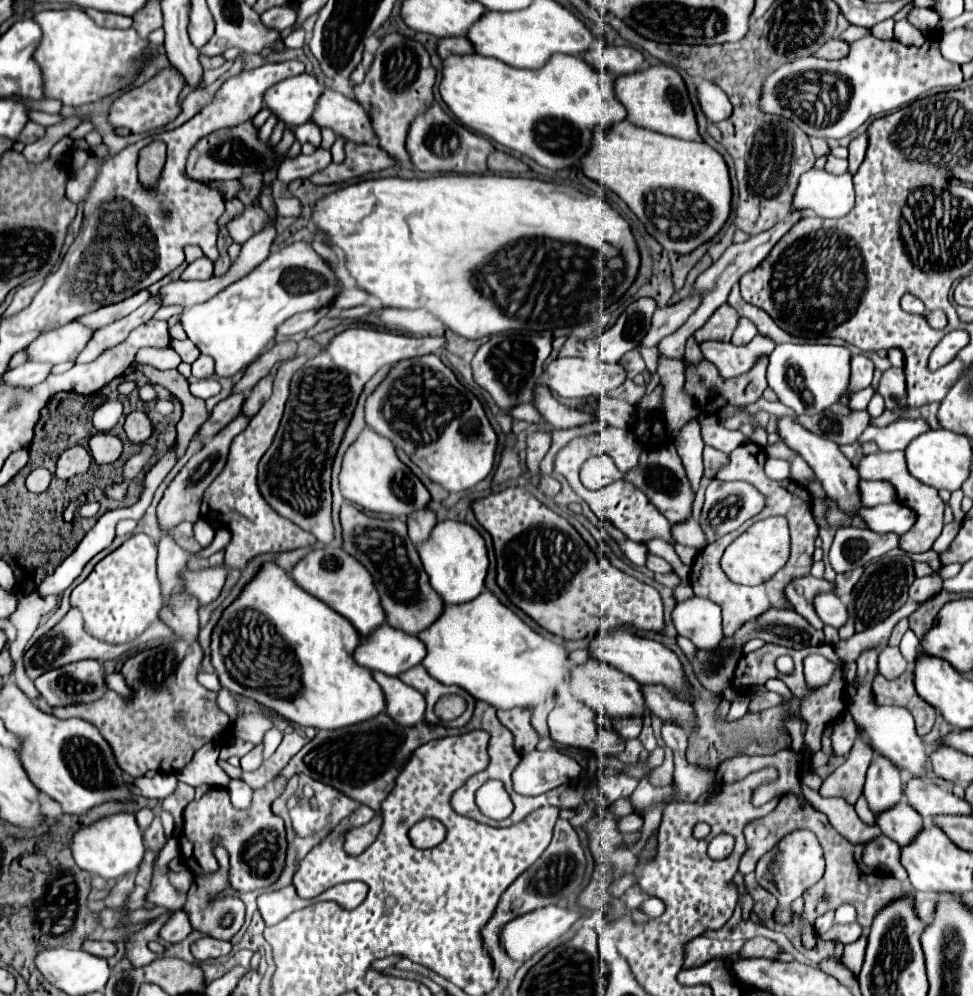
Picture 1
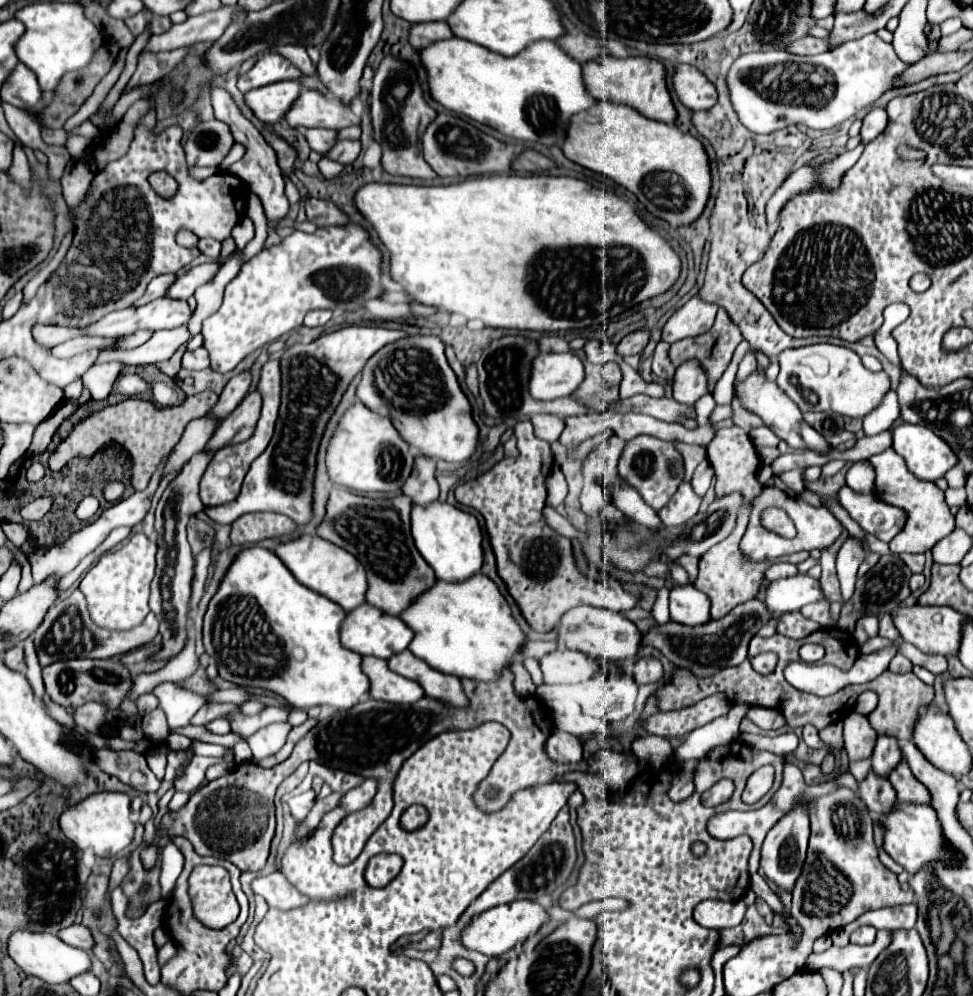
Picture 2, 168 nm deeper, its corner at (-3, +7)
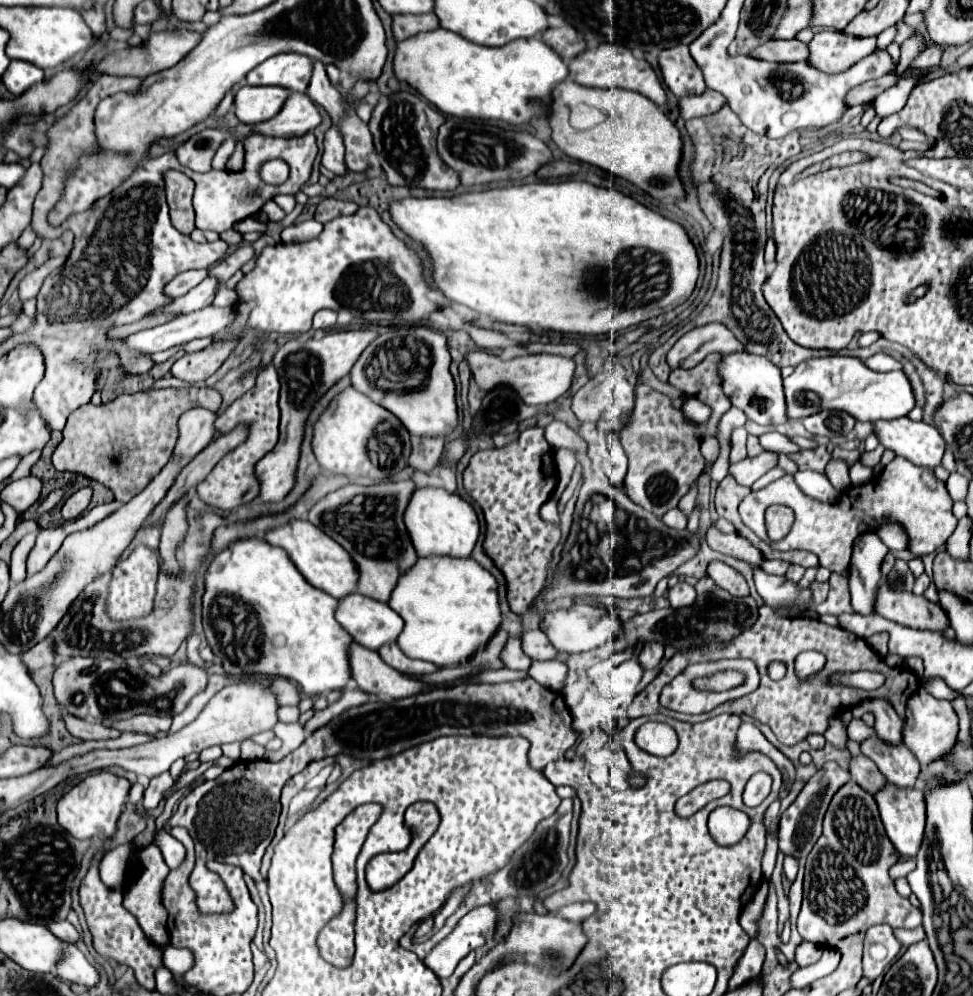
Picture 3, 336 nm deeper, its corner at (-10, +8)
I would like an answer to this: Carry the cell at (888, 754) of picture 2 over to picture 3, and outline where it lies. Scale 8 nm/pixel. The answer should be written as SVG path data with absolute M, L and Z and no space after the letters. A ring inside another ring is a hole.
M863 700L853 708L855 718L861 718L861 714L871 712L875 716L875 732L881 740L887 740L889 744L901 744L901 732L903 732L903 720L895 712L893 704L889 700Z

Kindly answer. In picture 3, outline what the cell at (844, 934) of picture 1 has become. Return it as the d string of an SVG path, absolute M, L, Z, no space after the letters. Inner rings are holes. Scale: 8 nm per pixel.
M875 924L867 930L863 948L863 972L867 978L877 978L897 958L901 942L895 938L889 924Z

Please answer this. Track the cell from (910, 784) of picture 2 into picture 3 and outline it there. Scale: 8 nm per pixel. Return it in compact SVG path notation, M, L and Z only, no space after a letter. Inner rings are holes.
M873 736L861 742L861 754L877 764L879 772L887 778L887 782L901 788L913 788L917 784L917 758L903 744L895 746Z

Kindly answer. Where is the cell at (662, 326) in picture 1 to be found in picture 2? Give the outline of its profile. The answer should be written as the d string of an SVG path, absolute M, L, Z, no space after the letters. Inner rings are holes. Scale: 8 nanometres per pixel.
M636 329L636 331L628 333L628 335L618 343L618 353L620 353L620 355L642 353L642 349L648 345L648 341L650 341L650 329Z

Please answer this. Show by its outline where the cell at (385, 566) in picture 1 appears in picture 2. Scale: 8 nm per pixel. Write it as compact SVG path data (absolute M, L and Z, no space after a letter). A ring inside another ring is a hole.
M334 487L328 499L326 519L318 535L358 557L368 573L368 603L388 615L400 613L414 603L424 591L436 585L436 575L418 553L410 533L410 501L406 495L392 499L368 499L354 495L344 487Z

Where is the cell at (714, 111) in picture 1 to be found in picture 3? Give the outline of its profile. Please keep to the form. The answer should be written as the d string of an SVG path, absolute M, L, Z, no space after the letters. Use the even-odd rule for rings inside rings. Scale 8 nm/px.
M685 44L661 50L659 68L663 74L663 82L677 98L689 94L701 94L705 90L701 70L689 56L689 48Z

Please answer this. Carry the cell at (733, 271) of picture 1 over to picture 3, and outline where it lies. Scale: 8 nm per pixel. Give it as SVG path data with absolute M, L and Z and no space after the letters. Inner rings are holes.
M709 324L681 336L675 342L675 346L669 350L667 364L671 370L677 370L677 368L689 370L689 368L695 368L707 354L713 354L713 352L729 354L729 352L741 352L741 350L743 348L739 340L725 326Z

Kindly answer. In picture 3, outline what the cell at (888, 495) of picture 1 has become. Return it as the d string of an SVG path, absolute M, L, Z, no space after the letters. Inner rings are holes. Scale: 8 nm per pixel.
M857 460L849 468L849 478L851 478L851 484L863 484L865 480L873 478L873 470L869 466L863 466L861 460Z

